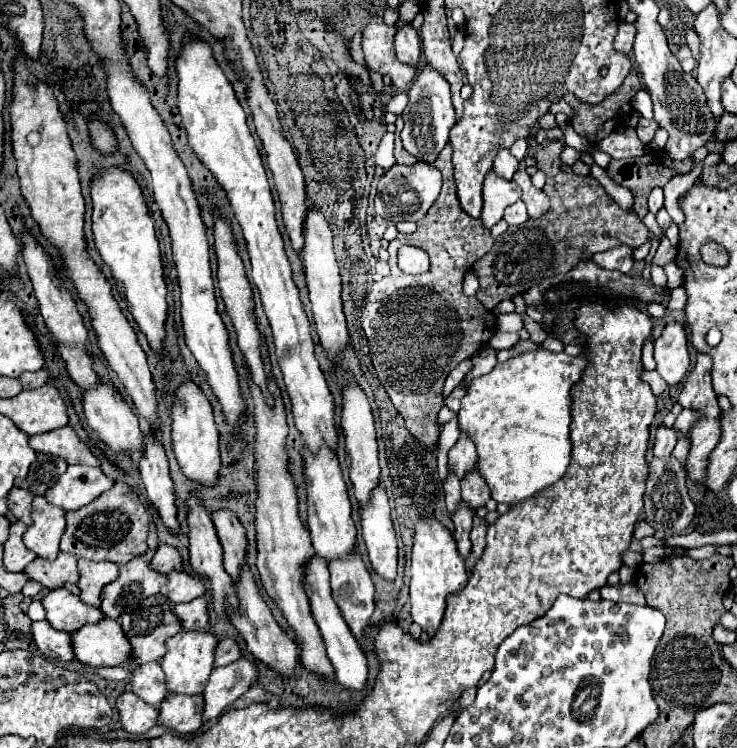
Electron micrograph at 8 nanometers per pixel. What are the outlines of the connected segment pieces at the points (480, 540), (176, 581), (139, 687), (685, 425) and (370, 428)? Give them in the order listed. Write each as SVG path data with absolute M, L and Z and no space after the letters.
M474 516L474 526L472 526L470 540L472 540L472 554L474 554L476 558L482 556L482 550L484 550L484 546L486 546L486 530L488 530L488 524L486 524L482 518Z
M170 572L166 584L166 598L172 604L190 602L206 592L204 582L198 576L190 576L186 572Z
M150 662L150 664L136 668L136 672L132 672L128 684L136 696L140 696L146 704L152 704L156 708L168 694L166 686L164 686L164 672L160 668L160 662Z
M683 409L680 414L678 414L676 422L674 422L674 430L680 432L680 434L688 434L688 432L692 430L692 426L698 422L699 417L699 411Z
M350 384L344 390L344 410L342 410L342 430L344 430L344 442L346 442L346 454L348 454L348 468L350 468L350 480L354 484L354 494L360 504L366 504L370 500L372 490L380 484L380 466L378 466L378 444L376 444L376 430L374 430L374 418L370 412L370 404L364 396L364 392Z

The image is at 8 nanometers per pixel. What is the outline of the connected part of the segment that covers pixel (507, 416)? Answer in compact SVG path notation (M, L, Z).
M536 348L532 352L526 352L526 354L520 354L516 358L510 358L506 362L498 362L494 366L492 372L484 374L484 376L478 376L470 382L468 386L468 392L466 396L462 398L462 406L460 406L460 412L458 412L458 428L460 432L468 434L468 438L476 444L478 448L478 472L484 474L484 480L492 492L492 498L500 504L508 504L508 506L514 506L518 504L520 500L524 498L530 498L534 496L536 492L544 490L546 486L554 484L556 480L560 480L570 464L570 452L572 452L572 440L570 440L570 422L572 422L572 416L570 416L570 406L572 406L572 396L570 396L570 388L572 384L576 384L580 380L580 374L586 366L586 358L584 356L568 356L564 352L550 352L550 350L544 350L544 348Z

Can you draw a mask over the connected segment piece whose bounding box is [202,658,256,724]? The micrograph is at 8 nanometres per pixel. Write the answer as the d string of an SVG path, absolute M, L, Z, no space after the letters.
M240 658L224 668L214 668L204 688L204 714L202 722L220 716L234 700L238 700L256 680L256 664Z

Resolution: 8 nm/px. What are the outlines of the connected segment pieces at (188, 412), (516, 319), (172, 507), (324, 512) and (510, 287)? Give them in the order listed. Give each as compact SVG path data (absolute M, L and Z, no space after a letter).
M182 384L176 392L176 402L172 406L172 444L176 460L186 478L200 482L206 488L216 488L220 480L220 434L214 424L212 408L202 390L194 384Z
M516 312L500 314L496 317L496 328L499 331L518 332L523 326L523 321Z
M150 432L146 434L146 452L140 462L140 474L146 484L148 500L156 508L164 526L168 528L168 532L180 534L176 494L174 482L170 478L168 458L164 454L164 446Z
M302 448L304 454L304 476L308 484L308 530L312 536L312 544L316 548L316 556L320 556L326 564L336 558L350 554L356 544L356 526L350 516L350 500L346 492L346 482L342 478L342 470L338 466L338 458L322 448L316 456Z
M544 142L534 154L538 170L546 174L542 190L550 198L550 210L536 220L524 222L522 226L510 226L496 238L492 250L474 264L480 280L476 298L488 310L504 298L522 294L532 284L538 284L548 276L570 272L580 260L590 260L596 252L606 252L622 244L636 248L650 238L648 228L634 210L622 210L596 178L578 176L570 166L560 162L562 146L564 142Z

